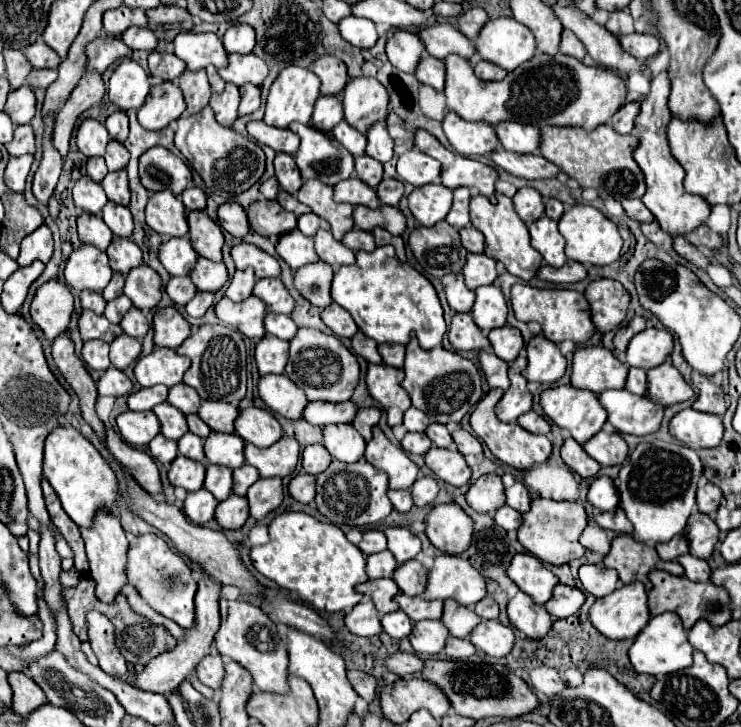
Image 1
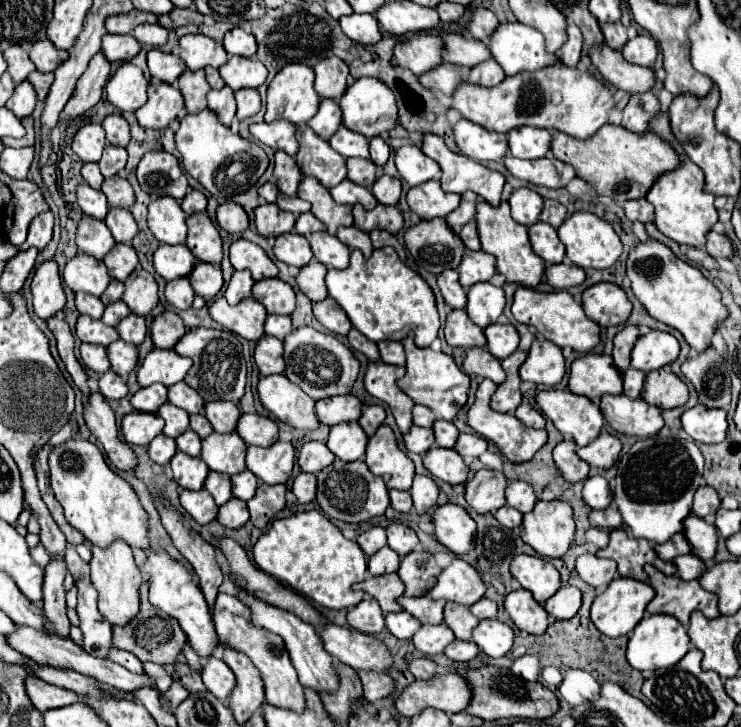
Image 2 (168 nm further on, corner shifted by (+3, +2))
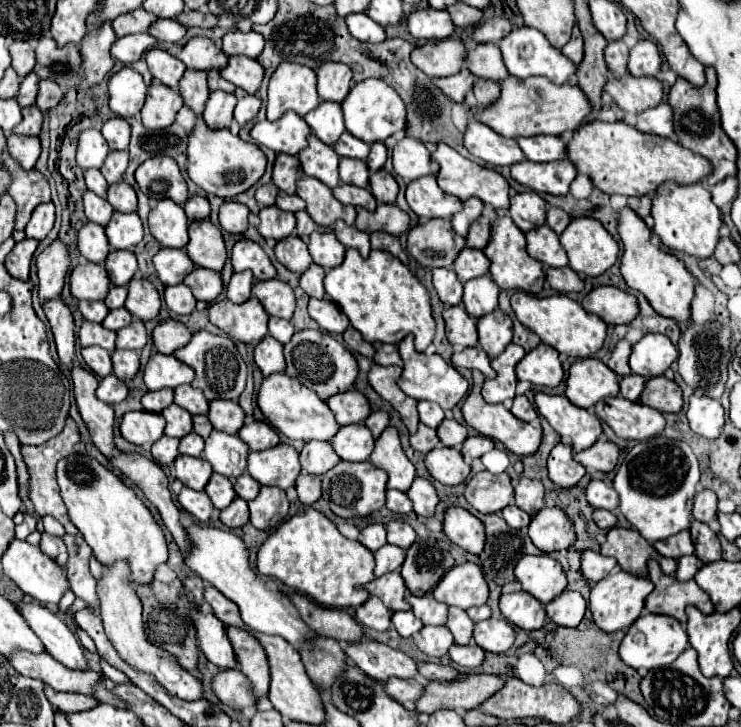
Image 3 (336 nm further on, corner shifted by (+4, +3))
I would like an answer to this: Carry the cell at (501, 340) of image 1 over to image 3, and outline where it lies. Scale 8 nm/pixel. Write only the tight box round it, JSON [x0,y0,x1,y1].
[478,309,512,359]

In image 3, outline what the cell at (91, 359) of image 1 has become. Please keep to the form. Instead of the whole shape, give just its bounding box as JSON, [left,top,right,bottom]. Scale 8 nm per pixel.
[82,347,112,377]

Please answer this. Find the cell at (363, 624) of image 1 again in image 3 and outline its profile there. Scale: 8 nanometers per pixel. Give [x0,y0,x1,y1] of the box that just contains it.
[356,597,392,631]

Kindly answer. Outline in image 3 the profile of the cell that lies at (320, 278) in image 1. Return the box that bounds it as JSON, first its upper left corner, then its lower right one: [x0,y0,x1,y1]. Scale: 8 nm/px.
[300,263,326,299]

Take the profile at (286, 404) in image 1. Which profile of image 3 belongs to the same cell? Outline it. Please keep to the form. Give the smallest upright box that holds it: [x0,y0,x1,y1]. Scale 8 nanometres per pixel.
[256,373,340,443]

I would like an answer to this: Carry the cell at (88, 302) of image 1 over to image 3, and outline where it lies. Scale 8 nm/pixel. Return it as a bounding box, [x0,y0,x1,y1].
[80,301,108,323]

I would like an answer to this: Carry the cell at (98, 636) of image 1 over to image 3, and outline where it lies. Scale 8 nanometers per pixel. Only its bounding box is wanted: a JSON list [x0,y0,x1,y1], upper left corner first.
[62,535,100,615]

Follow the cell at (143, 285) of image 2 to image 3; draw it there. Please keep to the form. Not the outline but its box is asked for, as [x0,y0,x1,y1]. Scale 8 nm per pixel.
[124,275,160,321]

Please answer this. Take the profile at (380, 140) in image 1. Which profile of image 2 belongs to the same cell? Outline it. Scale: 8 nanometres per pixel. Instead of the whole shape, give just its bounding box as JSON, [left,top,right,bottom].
[369,136,389,166]

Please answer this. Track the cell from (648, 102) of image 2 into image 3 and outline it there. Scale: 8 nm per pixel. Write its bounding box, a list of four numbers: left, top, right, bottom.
[636,103,674,137]

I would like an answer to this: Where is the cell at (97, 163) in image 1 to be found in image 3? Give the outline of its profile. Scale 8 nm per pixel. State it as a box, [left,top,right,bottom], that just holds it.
[84,169,108,197]

